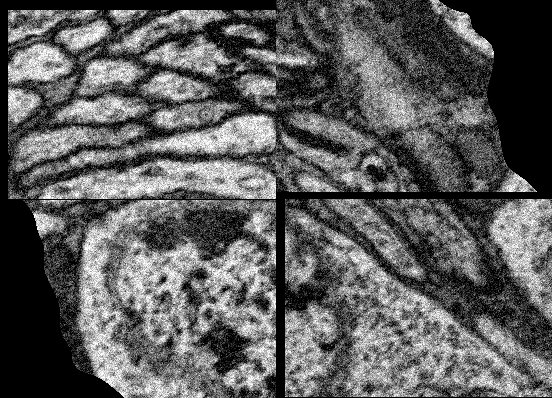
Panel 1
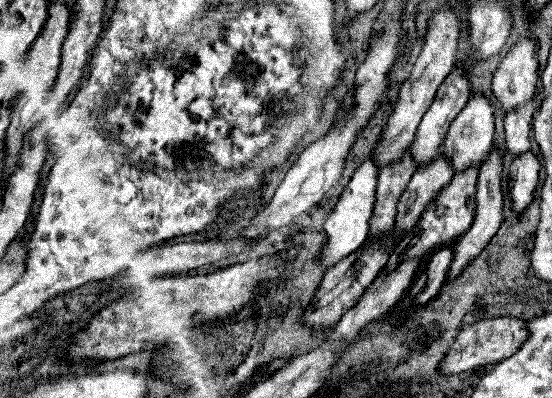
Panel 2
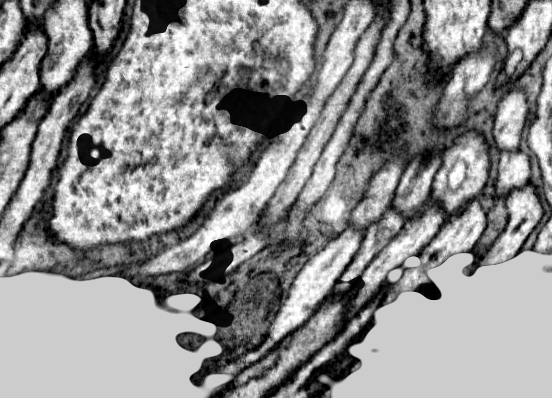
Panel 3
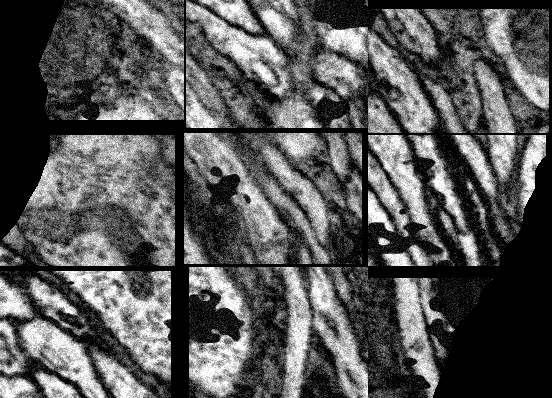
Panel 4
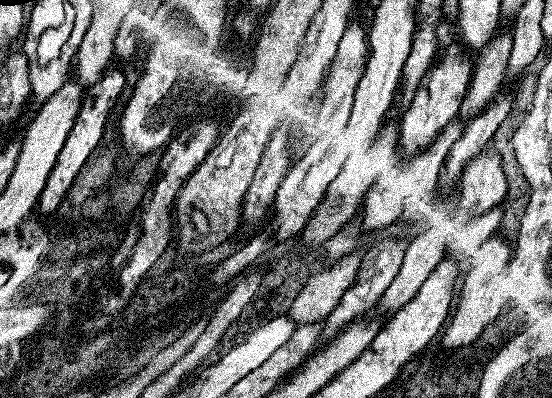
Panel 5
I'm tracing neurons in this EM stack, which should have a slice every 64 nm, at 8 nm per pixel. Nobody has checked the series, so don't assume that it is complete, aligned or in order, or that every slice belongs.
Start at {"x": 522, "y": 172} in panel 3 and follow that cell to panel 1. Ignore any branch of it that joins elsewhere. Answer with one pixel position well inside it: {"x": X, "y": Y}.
{"x": 80, "y": 38}

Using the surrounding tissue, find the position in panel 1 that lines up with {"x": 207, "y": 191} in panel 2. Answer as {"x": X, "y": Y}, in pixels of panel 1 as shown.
{"x": 317, "y": 256}

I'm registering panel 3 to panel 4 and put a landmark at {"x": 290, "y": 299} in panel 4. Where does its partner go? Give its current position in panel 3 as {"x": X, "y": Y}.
{"x": 188, "y": 245}

